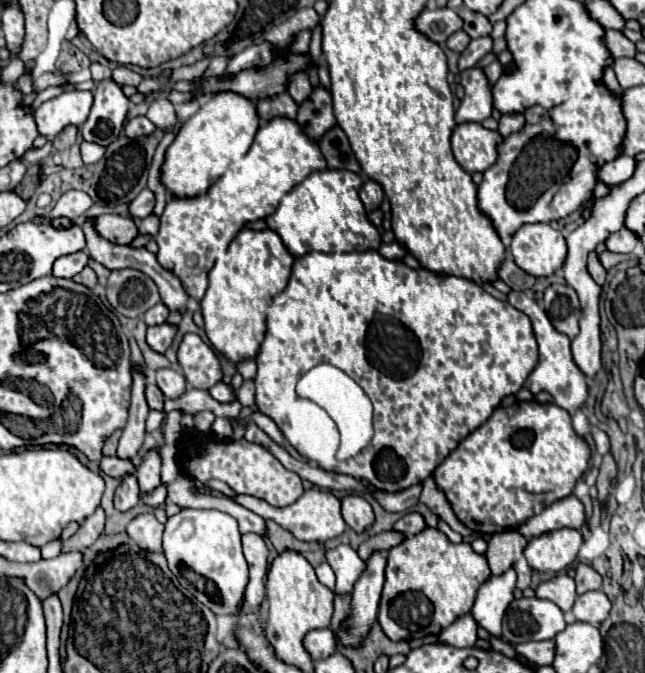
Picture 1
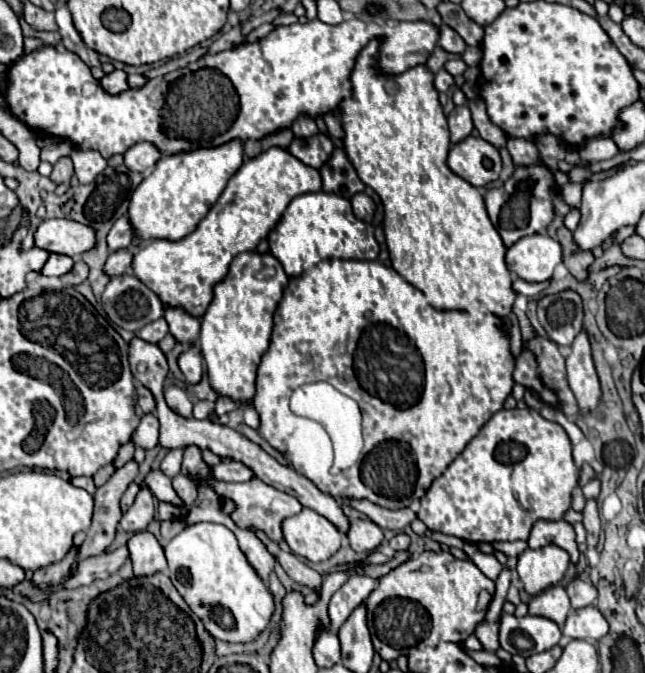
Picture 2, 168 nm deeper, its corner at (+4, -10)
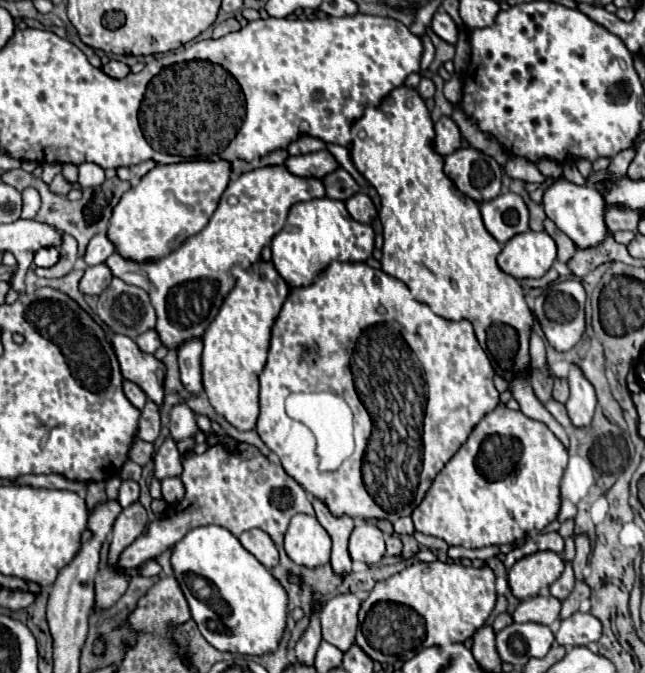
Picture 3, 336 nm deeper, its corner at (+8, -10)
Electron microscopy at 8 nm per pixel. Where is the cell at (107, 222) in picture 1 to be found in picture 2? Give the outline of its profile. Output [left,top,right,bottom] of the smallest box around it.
[35,220,95,256]

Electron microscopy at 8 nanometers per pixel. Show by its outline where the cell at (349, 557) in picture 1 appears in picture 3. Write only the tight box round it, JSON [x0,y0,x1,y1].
[321,592,361,652]

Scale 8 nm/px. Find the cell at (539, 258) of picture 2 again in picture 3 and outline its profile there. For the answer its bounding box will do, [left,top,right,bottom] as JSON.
[497,232,557,280]

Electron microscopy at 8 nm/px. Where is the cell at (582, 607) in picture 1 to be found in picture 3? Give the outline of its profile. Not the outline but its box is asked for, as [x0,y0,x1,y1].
[555,612,601,646]

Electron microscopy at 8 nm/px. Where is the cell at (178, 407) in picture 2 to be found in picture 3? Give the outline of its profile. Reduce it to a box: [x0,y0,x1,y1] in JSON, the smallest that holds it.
[169,402,197,454]

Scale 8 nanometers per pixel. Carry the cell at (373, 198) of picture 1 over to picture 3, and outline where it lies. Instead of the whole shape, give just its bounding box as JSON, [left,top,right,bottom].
[345,192,377,224]

